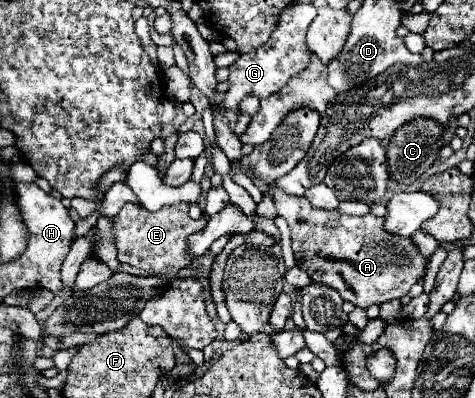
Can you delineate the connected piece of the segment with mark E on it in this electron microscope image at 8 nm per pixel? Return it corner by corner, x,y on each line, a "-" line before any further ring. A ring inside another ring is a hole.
126,203
114,217
118,261
160,275
176,275
180,269
188,267
190,261
186,255
186,237
206,225
204,217
192,219
188,215
188,207
188,203
174,203
164,205
156,213
150,213
136,203

